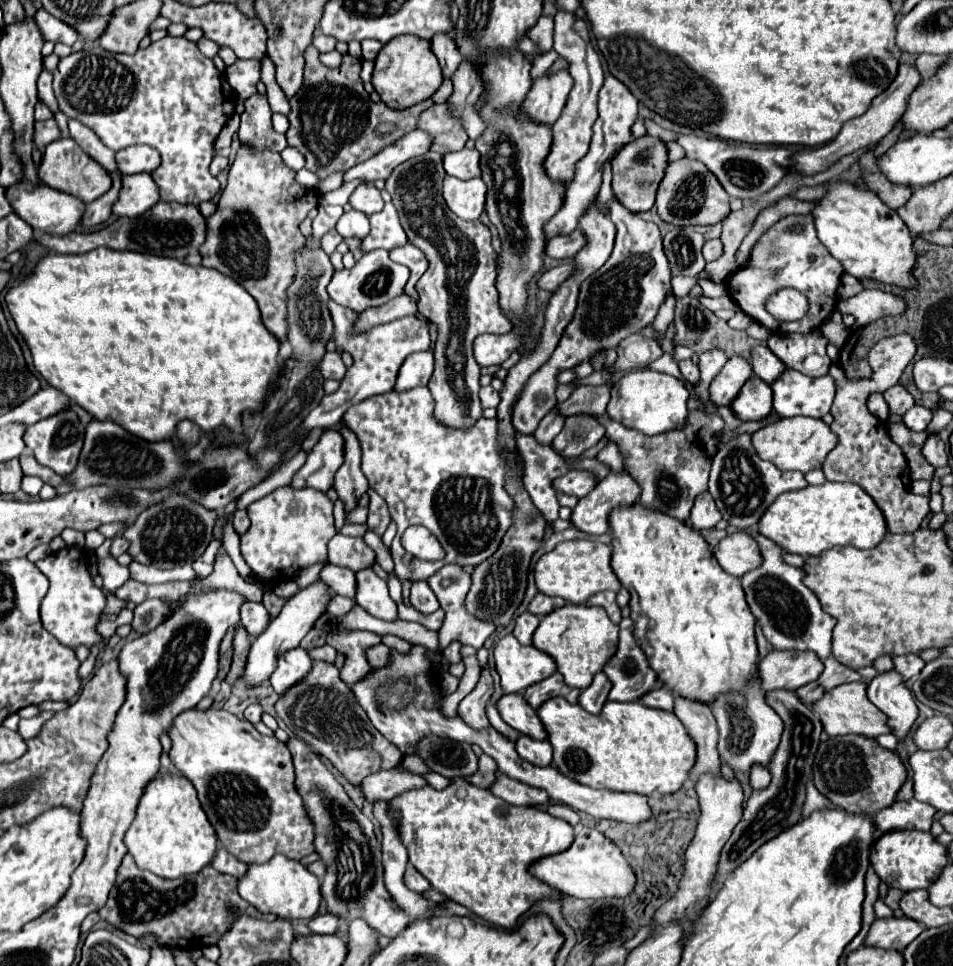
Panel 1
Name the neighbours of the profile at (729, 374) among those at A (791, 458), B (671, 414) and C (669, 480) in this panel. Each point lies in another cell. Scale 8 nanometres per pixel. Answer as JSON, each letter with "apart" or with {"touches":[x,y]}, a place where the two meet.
{"A":"apart","B":"apart","C":{"touches":[715,376]}}

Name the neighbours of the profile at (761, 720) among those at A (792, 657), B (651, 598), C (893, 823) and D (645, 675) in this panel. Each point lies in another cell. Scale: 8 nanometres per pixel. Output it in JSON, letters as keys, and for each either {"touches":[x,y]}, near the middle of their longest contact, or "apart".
{"A":{"touches":[760,682]},"B":{"touches":[735,692]},"C":"apart","D":"apart"}

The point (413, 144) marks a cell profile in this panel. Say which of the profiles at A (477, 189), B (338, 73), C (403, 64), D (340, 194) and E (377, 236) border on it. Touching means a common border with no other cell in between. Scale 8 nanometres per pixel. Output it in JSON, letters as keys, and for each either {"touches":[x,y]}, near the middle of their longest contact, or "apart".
{"A":"apart","B":{"touches":[381,148]},"C":"apart","D":{"touches":[354,179]},"E":"apart"}

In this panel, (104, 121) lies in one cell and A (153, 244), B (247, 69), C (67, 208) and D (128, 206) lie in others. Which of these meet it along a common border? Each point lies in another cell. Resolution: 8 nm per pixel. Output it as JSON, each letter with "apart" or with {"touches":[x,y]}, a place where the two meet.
{"A":{"touches":[179,203]},"B":{"touches":[230,85]},"C":"apart","D":{"touches":[156,185]}}

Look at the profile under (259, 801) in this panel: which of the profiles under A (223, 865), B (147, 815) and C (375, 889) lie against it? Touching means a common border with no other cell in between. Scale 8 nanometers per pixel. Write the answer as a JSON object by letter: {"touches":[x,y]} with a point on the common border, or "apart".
{"A":{"touches":[233,855]},"B":{"touches":[201,806]},"C":{"touches":[302,797]}}

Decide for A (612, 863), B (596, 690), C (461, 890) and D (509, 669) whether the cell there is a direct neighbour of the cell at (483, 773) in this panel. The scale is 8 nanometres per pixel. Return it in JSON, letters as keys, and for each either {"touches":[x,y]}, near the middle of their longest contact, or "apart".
{"A":"apart","B":"apart","C":{"touches":[474,784]},"D":"apart"}

